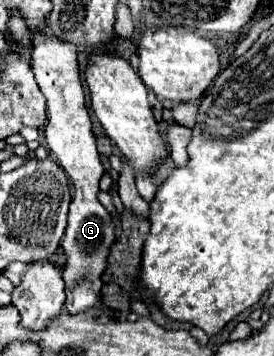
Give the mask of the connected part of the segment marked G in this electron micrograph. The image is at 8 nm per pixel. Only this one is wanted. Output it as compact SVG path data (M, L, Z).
M51 33L47 35L35 35L33 41L33 55L31 55L31 67L37 79L37 85L41 93L47 99L47 125L45 125L45 139L51 149L51 153L57 157L59 165L67 173L71 187L73 187L73 199L69 207L69 221L63 235L63 251L67 255L63 279L65 279L65 293L67 311L81 313L89 307L95 307L101 303L101 273L107 265L109 247L115 241L115 225L113 217L105 211L105 207L99 203L99 179L103 175L103 163L101 155L95 147L95 135L91 131L91 119L85 107L85 95L79 79L79 65L77 65L77 53L75 45L59 41Z

